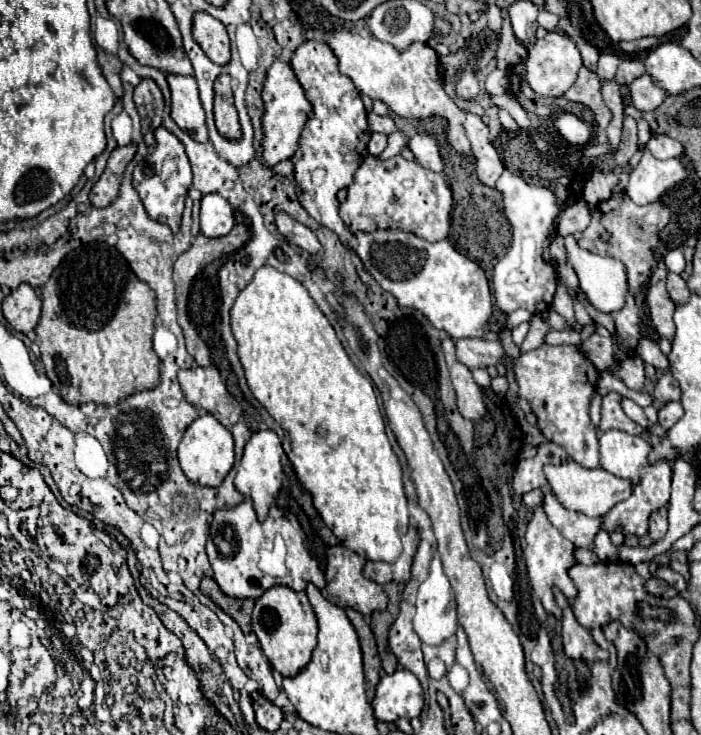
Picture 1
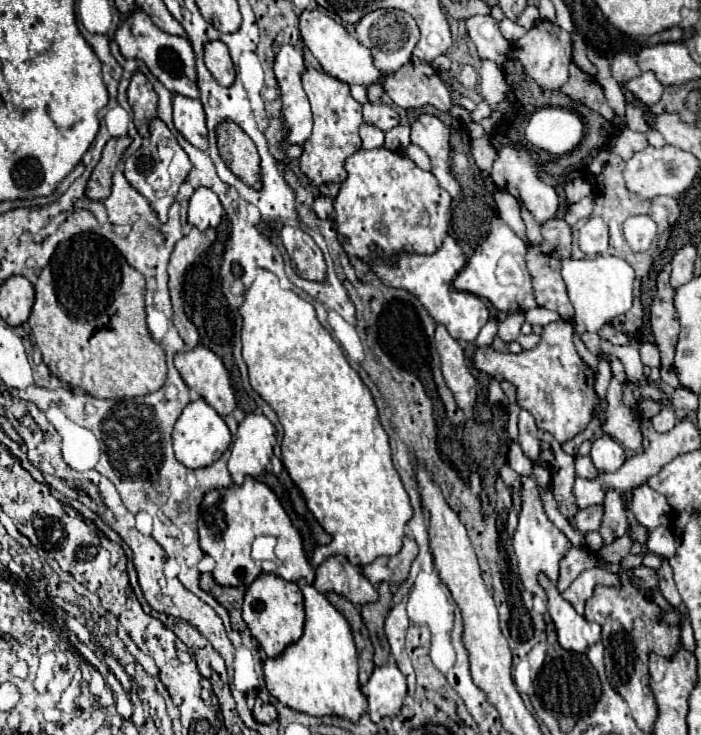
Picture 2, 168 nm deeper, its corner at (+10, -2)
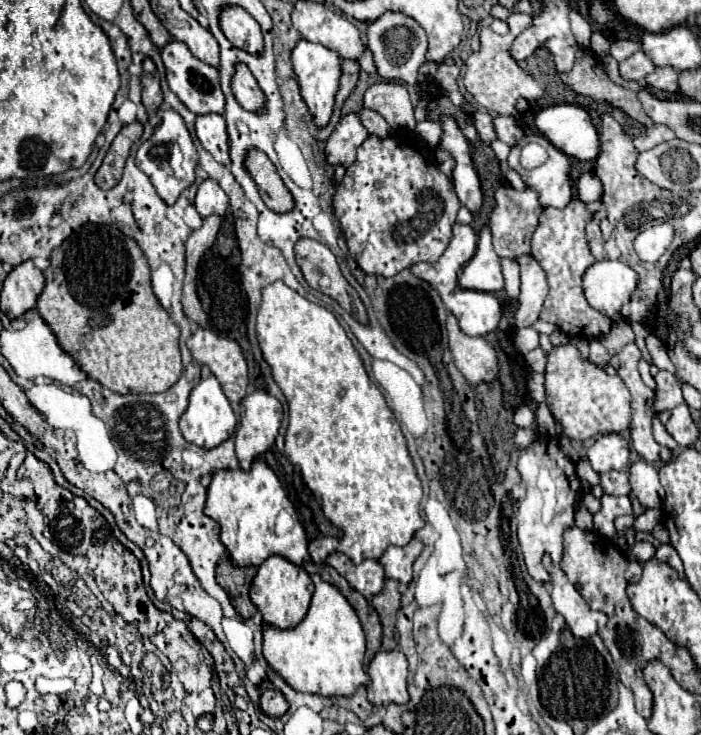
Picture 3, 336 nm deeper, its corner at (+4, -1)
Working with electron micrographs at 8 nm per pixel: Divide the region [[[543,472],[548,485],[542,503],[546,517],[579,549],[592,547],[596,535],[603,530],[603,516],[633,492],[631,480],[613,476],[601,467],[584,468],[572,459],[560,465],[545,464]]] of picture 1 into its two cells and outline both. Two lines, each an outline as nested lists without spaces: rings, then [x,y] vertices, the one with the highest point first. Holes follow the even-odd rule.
[[[569,459],[560,465],[545,464],[543,466],[545,481],[556,499],[564,508],[573,512],[581,512],[585,516],[603,517],[612,507],[626,500],[633,492],[631,480],[613,476],[604,468],[588,469]]]
[[[549,488],[545,491],[542,505],[548,520],[576,548],[591,548],[596,535],[603,530],[603,517],[585,516],[564,508]]]

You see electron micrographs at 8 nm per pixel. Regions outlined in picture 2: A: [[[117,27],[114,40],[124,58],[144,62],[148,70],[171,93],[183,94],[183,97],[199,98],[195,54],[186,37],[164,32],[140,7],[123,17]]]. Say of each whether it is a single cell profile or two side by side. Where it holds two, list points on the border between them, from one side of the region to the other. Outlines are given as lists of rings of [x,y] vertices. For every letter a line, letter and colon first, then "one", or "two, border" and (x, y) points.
A: one

